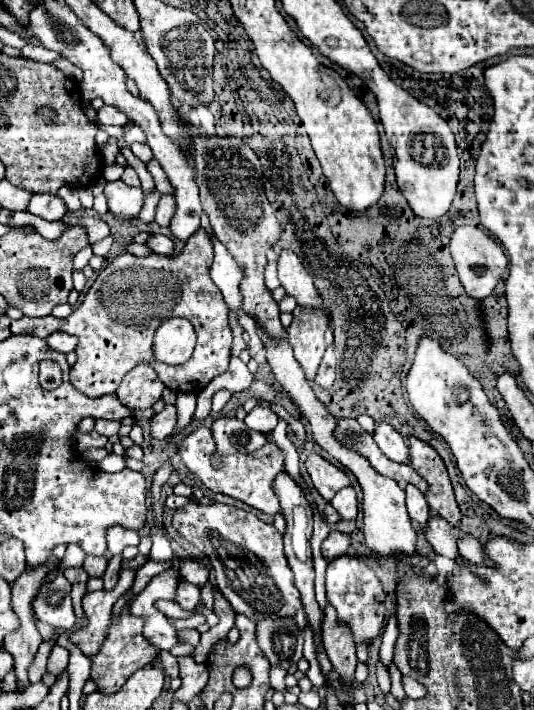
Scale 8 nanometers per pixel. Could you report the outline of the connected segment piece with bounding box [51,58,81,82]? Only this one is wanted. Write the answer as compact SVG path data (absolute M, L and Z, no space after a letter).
M57 58L57 60L53 60L51 62L55 68L59 68L65 76L69 76L69 78L75 78L77 82L81 80L81 70L77 68L77 66L73 66L73 64L69 64L65 58Z

